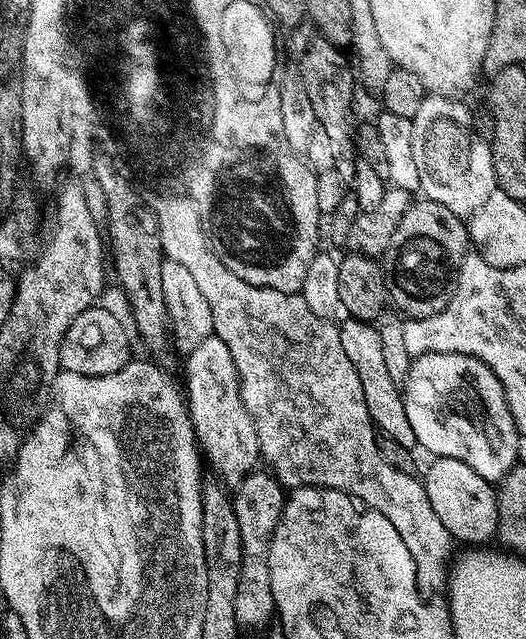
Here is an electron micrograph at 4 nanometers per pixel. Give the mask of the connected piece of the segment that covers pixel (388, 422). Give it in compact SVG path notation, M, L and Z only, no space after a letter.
M347 317L338 326L338 331L340 345L343 346L348 360L352 360L352 368L356 368L356 376L360 376L360 385L364 387L364 404L368 404L368 412L374 422L375 431L381 437L396 440L396 444L413 451L418 446L416 432L412 432L412 424L408 424L408 412L399 383L394 382L386 370L377 325L373 321L362 322L360 319Z

